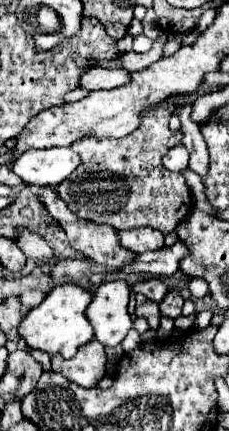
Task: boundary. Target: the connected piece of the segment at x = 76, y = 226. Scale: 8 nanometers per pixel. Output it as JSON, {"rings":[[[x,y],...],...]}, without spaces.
{"rings":[[[52,186],[40,188],[38,198],[40,198],[40,202],[48,208],[48,212],[52,214],[52,218],[64,228],[64,232],[66,232],[66,236],[68,236],[68,242],[70,242],[78,252],[82,252],[86,258],[90,258],[90,260],[94,260],[94,262],[106,266],[106,268],[112,272],[112,270],[120,270],[132,256],[136,256],[136,254],[132,254],[132,252],[124,252],[124,248],[120,248],[120,244],[116,244],[116,230],[108,228],[106,224],[92,224],[92,222],[88,222],[88,220],[80,220],[76,214],[72,214],[72,212],[68,210],[68,206],[64,204],[64,200],[56,194],[56,190],[54,190]]]}

